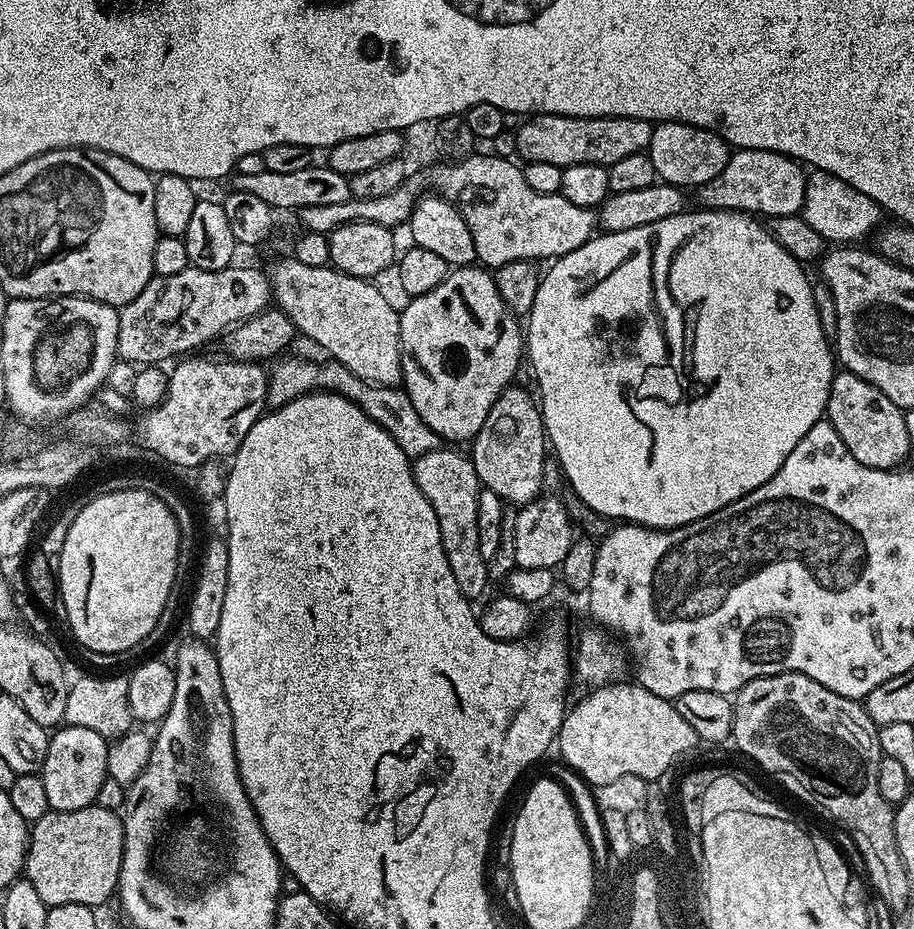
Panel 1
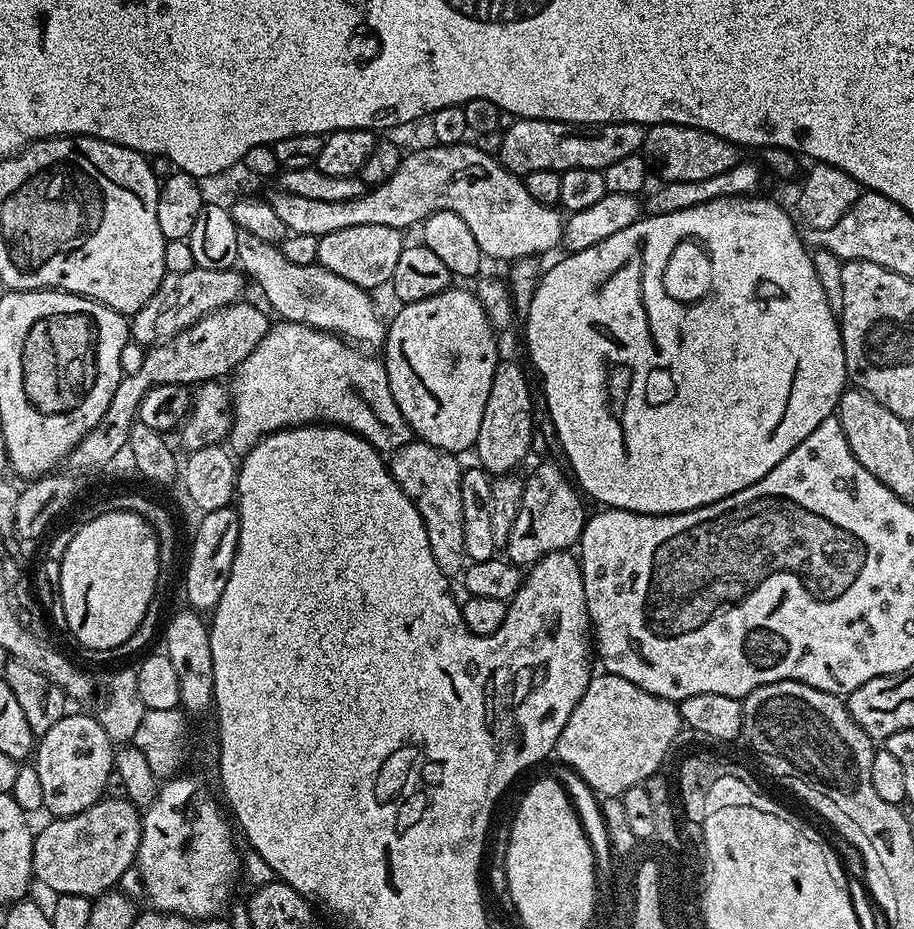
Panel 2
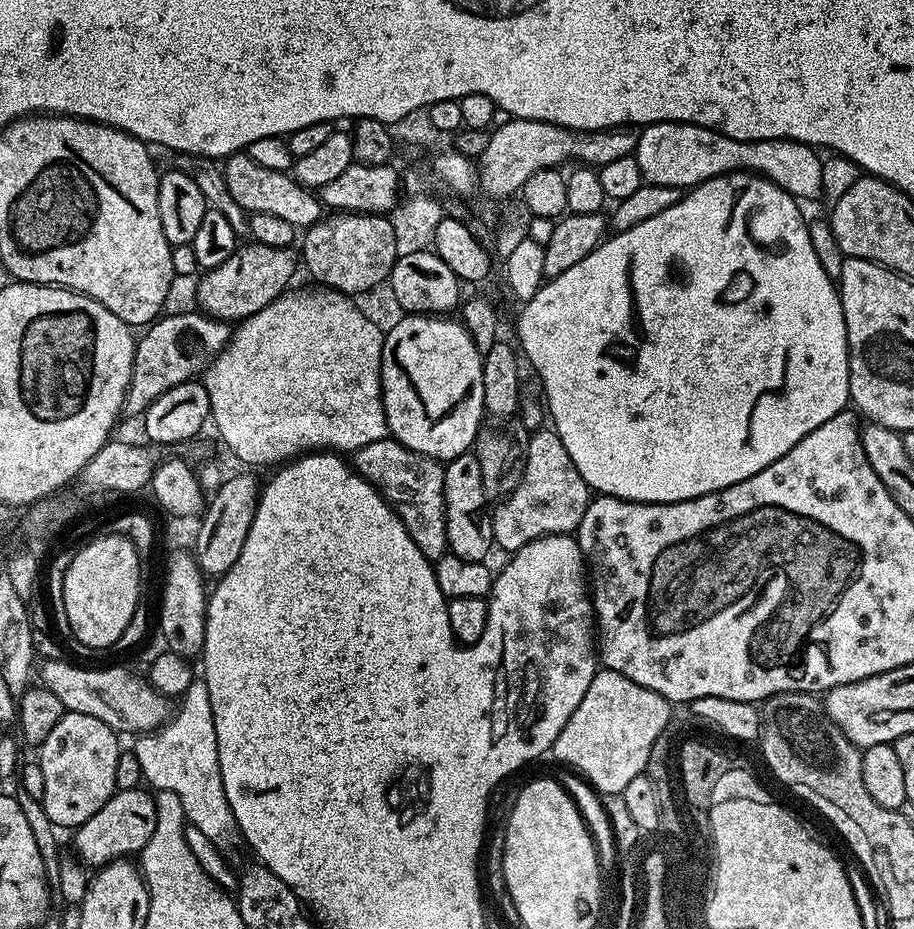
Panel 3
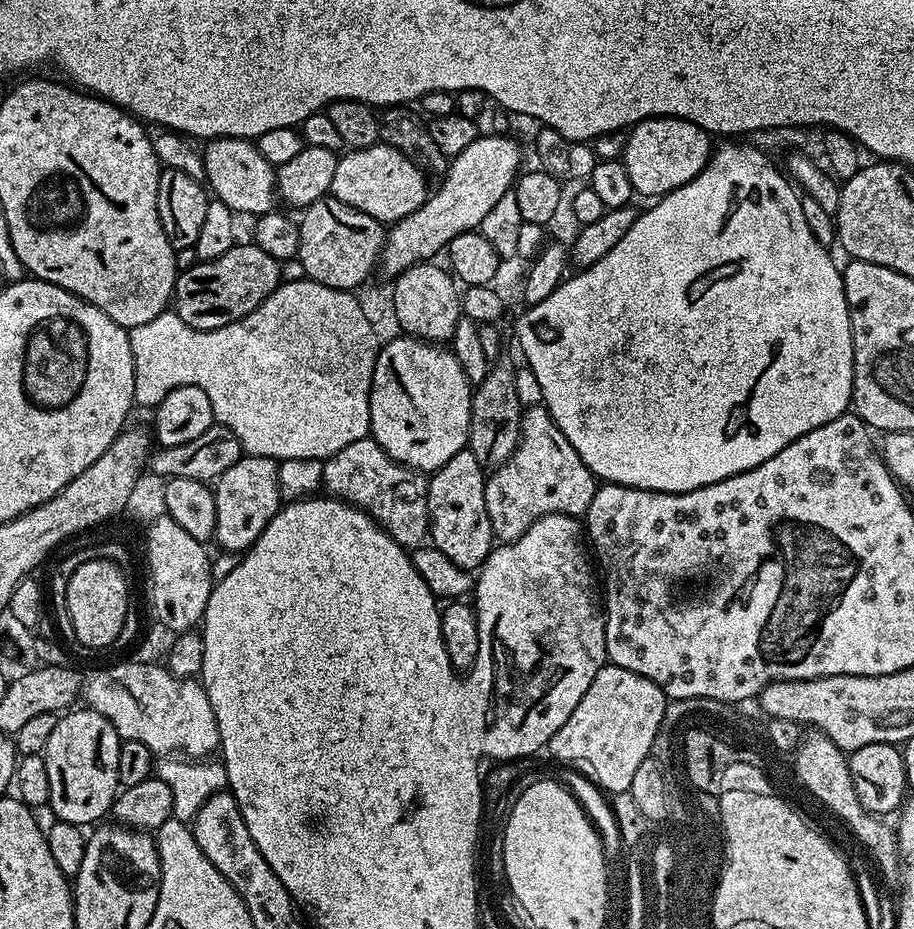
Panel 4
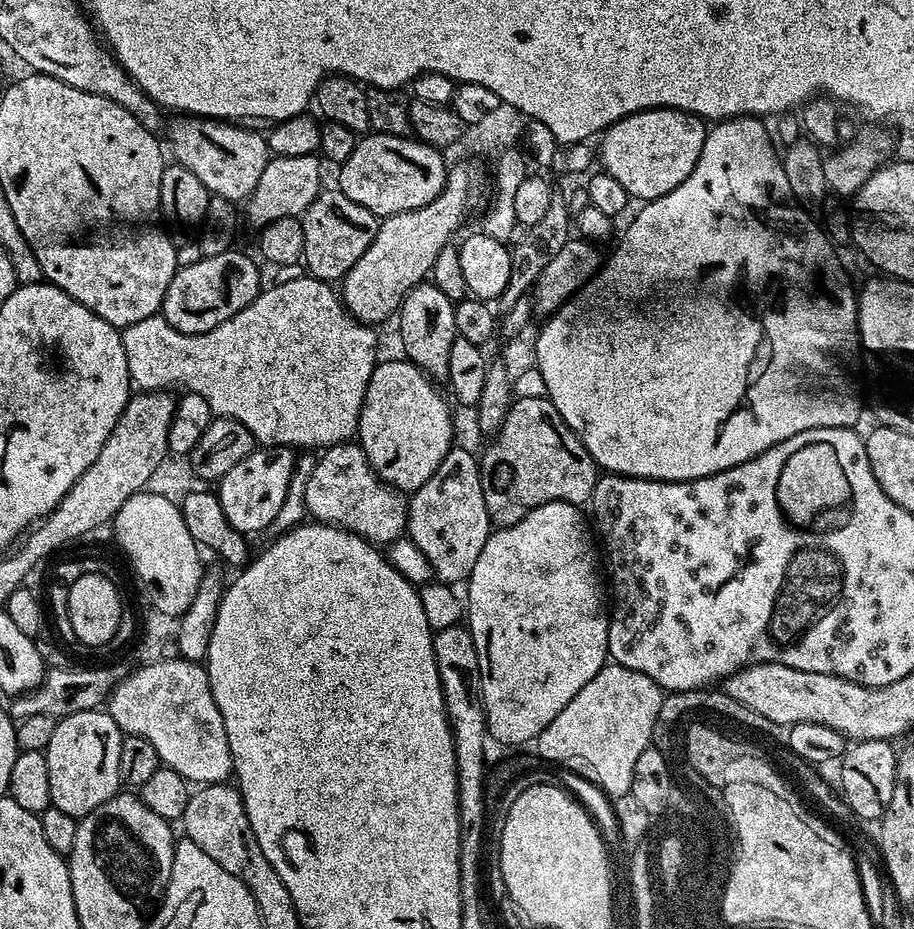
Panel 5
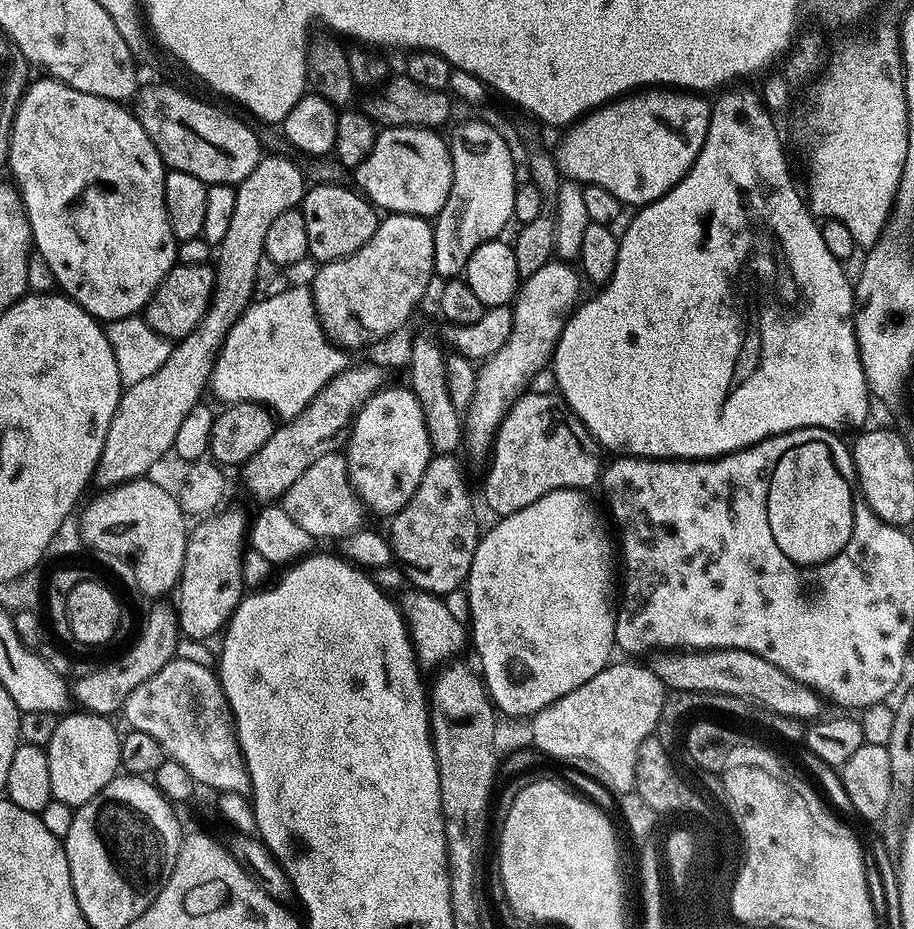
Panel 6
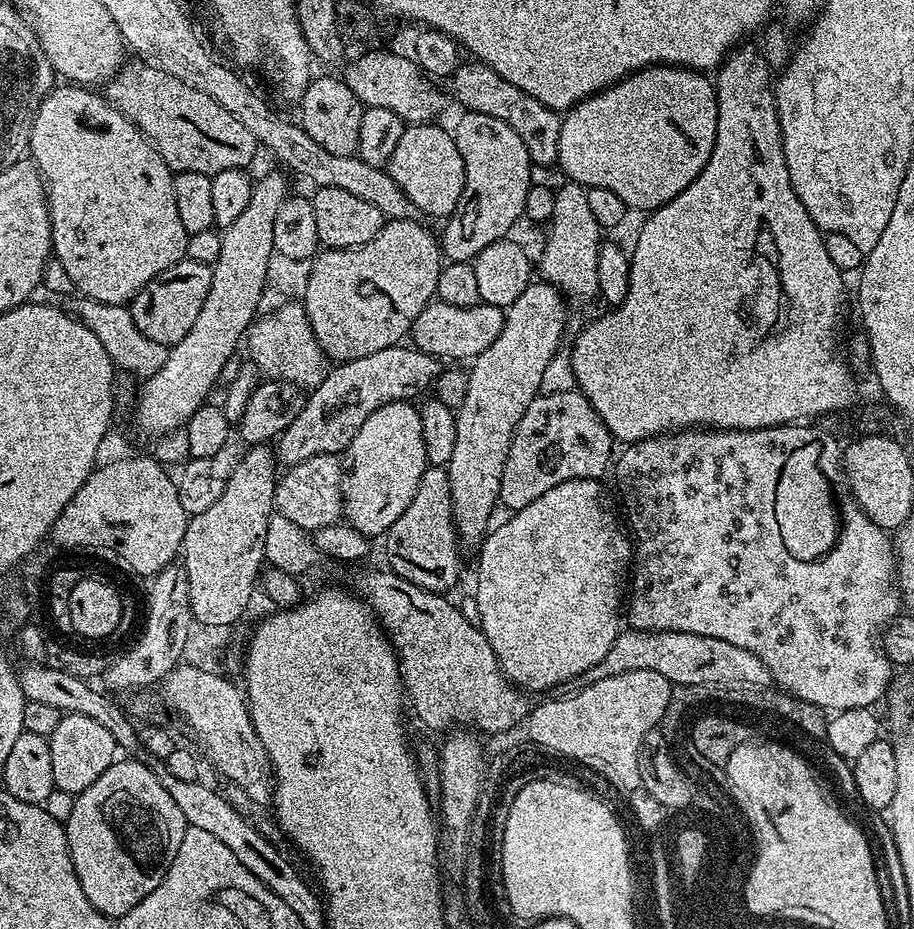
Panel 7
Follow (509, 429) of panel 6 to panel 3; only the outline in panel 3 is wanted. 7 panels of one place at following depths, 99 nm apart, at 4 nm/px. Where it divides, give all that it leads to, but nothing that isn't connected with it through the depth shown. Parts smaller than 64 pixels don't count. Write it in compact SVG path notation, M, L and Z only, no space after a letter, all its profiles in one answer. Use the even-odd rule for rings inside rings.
M539 430L527 439L528 457L522 460L524 473L521 480L517 488L499 501L491 513L495 547L501 548L505 554L514 553L543 536L575 533L590 499L587 482L582 474L578 474L578 466L574 466L570 454L566 454L566 446L562 446L562 438L558 438L555 430Z

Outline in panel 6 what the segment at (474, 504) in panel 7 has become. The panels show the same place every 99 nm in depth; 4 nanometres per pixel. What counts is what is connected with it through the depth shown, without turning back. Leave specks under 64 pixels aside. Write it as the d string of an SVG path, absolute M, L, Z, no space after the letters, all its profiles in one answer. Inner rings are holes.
M553 258L519 285L511 305L513 329L510 336L496 353L479 365L476 374L478 390L466 410L466 436L469 441L472 439L476 444L491 445L504 420L504 413L510 410L519 396L524 395L534 374L549 367L556 339L581 299L581 273L568 264L571 263Z

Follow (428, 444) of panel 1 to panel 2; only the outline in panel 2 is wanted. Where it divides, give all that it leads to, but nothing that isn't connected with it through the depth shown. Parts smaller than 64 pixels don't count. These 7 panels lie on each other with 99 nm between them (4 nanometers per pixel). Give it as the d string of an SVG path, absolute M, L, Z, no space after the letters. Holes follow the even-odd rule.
M289 320L273 323L266 338L262 338L262 342L254 346L250 358L237 366L230 380L233 415L231 451L236 454L246 453L271 432L317 422L348 428L374 445L381 454L397 452L402 446L412 443L412 427L408 425L406 418L402 418L402 410L398 410L398 402L394 402L394 394L390 394L390 382L386 378L383 359L376 357L375 360L372 356L375 355L332 332L319 332L316 328Z

